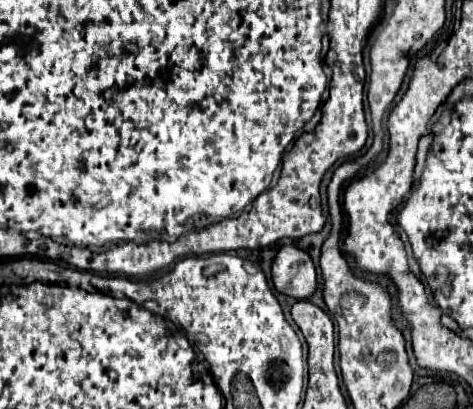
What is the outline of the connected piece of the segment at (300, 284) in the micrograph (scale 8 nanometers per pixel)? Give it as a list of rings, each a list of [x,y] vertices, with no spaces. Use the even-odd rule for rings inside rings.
[[[285,245],[277,251],[271,265],[271,279],[279,293],[295,299],[307,299],[317,287],[311,257],[295,245]]]

